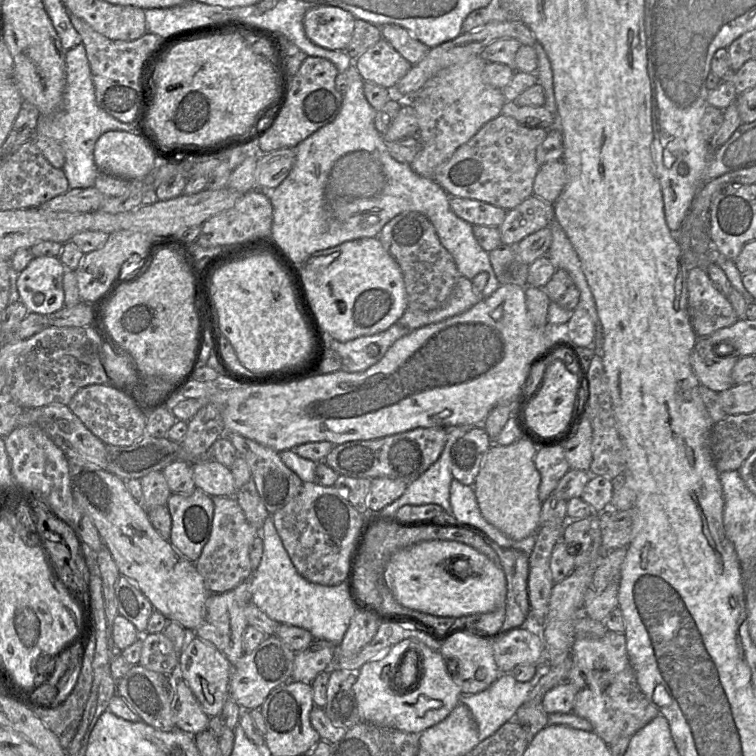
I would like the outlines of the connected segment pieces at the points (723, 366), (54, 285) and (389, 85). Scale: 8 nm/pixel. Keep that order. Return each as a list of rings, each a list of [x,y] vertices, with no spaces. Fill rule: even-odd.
[[[698,338],[691,353],[691,366],[700,384],[716,392],[721,392],[734,385],[732,369],[740,356],[719,356],[716,353],[721,353],[720,348],[717,348],[709,338]]]
[[[57,256],[33,257],[29,264],[18,274],[17,289],[19,300],[26,306],[28,312],[42,315],[49,315],[64,306],[63,276],[66,266]],[[37,293],[44,295],[44,302],[40,305],[34,303],[34,296]]]
[[[384,39],[368,48],[357,59],[355,59],[355,65],[366,82],[372,82],[384,88],[393,90],[395,85],[412,67],[412,65]]]

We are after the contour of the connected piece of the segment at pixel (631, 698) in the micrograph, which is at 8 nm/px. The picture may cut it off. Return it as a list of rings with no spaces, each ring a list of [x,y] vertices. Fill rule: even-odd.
[[[608,630],[602,638],[576,638],[571,648],[571,661],[567,681],[576,688],[573,712],[588,720],[593,726],[593,731],[608,746],[621,737],[632,737],[659,715],[659,711],[646,698],[638,685],[627,654],[624,633]]]

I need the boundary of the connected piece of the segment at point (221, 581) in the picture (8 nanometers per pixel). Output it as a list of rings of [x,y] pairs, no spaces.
[[[212,497],[214,515],[210,537],[202,553],[195,562],[196,569],[204,579],[210,593],[224,593],[234,589],[243,581],[251,578],[249,547],[259,531],[251,525],[235,497]]]

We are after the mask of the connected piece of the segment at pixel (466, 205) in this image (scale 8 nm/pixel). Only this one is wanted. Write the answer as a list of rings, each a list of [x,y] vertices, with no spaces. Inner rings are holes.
[[[450,197],[450,207],[456,216],[474,225],[497,227],[504,222],[507,210],[483,201]]]

